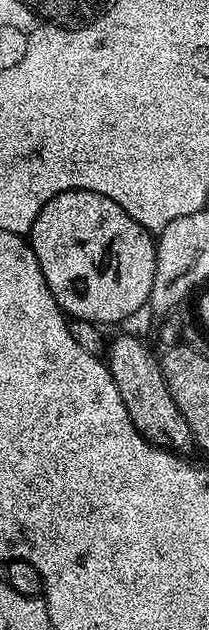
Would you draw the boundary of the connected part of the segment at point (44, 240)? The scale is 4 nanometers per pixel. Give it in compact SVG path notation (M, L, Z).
M61 191L51 197L33 222L31 246L55 301L69 319L82 319L98 325L121 323L148 304L157 260L154 236L127 217L115 201L99 193Z

